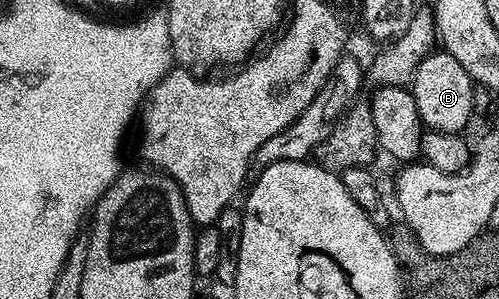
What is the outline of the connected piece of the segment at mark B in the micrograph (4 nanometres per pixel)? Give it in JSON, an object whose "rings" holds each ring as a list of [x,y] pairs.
{"rings":[[[435,49],[426,55],[424,61],[420,61],[412,80],[416,109],[422,118],[423,128],[453,135],[465,132],[470,118],[476,115],[473,109],[474,86],[475,82],[464,65],[460,65],[460,61],[456,61],[456,57],[447,51]]]}

